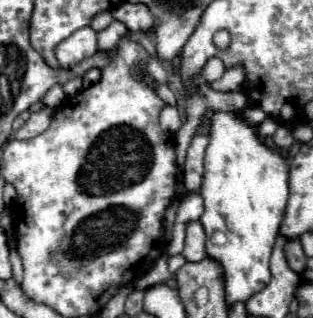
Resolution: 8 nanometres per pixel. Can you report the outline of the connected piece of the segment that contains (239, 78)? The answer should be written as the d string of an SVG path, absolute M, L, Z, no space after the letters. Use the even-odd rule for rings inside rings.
M232 67L232 69L226 69L224 77L220 81L214 81L212 87L216 91L224 91L224 93L230 93L230 91L238 91L242 89L244 85L244 71L240 67Z

